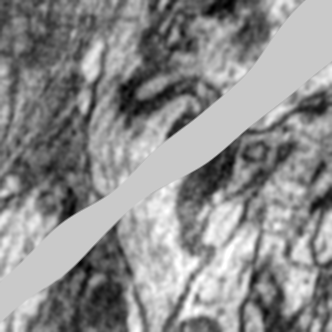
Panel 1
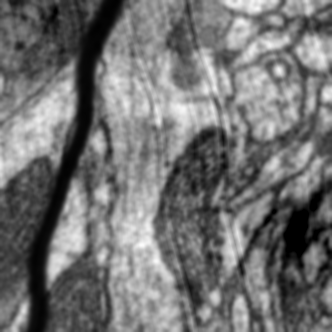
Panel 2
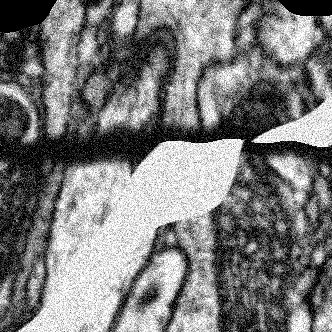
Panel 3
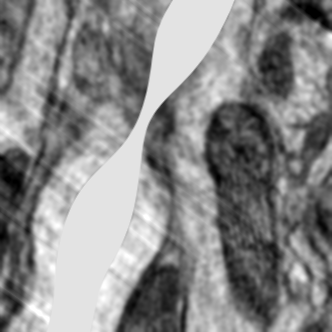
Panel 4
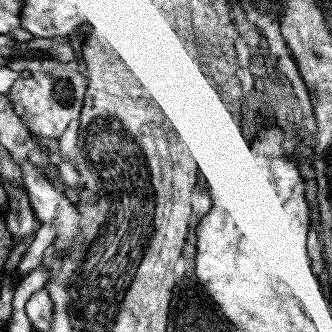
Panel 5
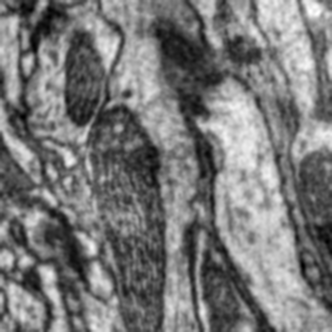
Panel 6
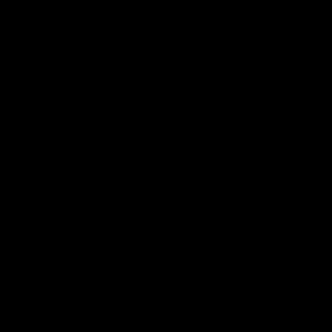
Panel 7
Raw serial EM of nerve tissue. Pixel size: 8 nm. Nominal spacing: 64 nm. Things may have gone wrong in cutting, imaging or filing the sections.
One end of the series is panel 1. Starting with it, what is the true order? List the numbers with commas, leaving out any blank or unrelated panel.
1, 2, 5, 4, 6, 3

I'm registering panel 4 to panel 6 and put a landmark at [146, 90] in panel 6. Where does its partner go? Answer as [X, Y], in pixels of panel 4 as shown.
[205, 91]

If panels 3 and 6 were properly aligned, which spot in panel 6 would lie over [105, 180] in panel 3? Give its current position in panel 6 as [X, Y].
[242, 189]

